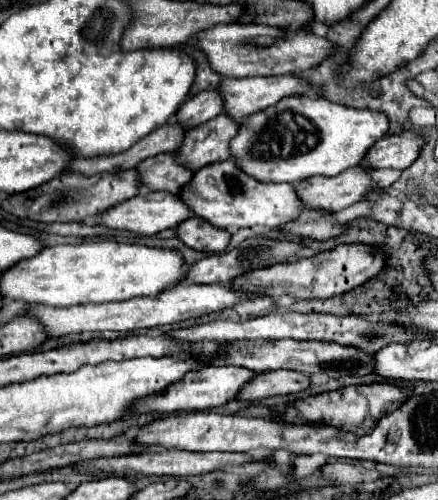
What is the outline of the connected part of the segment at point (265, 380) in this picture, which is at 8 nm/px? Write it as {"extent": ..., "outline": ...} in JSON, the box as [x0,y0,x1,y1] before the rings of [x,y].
{"extent":[236,371,310,401],"outline":[[[266,371],[254,375],[236,395],[238,401],[260,401],[276,395],[290,395],[304,391],[310,385],[310,379],[298,371]]]}

